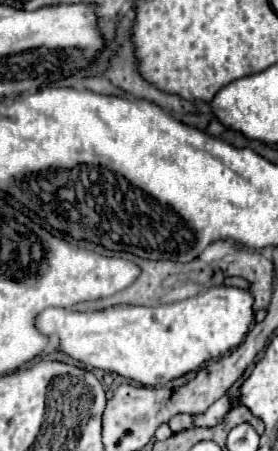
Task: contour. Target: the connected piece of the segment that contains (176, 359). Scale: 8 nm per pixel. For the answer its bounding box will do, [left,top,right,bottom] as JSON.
[35,284,251,386]

